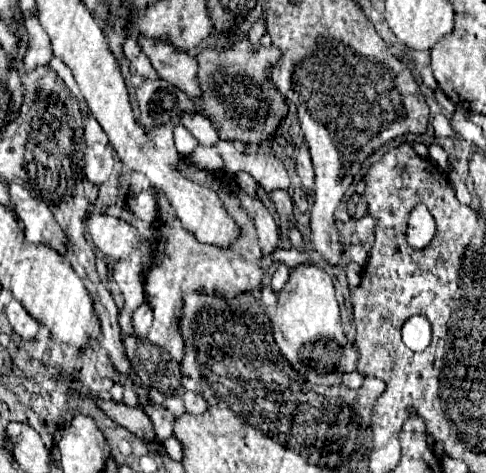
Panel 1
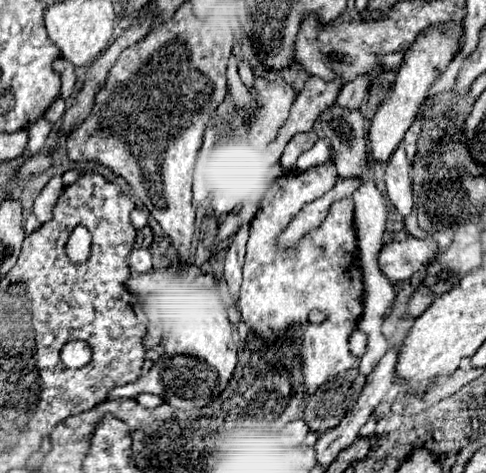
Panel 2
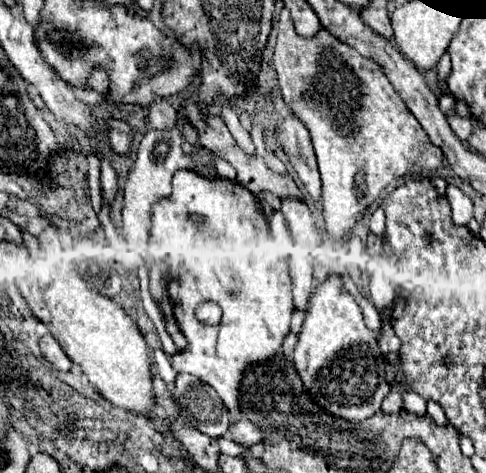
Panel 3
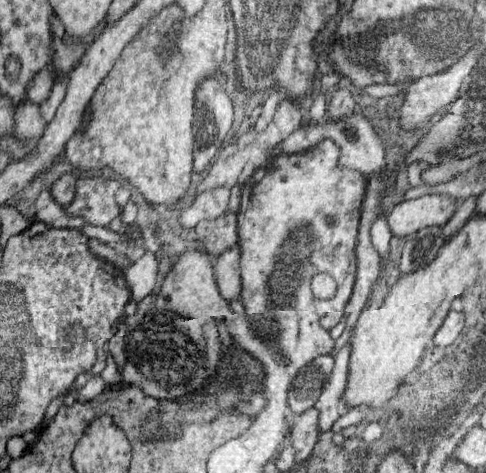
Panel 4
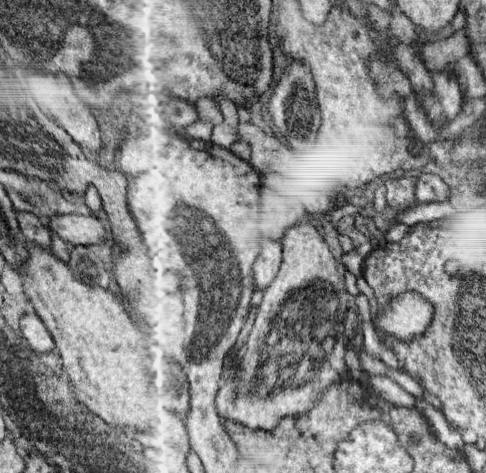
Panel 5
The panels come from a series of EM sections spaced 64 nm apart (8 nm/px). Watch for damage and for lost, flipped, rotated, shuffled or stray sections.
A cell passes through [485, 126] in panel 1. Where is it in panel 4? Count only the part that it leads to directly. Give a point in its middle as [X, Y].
[27, 125]

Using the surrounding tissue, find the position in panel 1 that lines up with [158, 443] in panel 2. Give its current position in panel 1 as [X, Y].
[347, 427]

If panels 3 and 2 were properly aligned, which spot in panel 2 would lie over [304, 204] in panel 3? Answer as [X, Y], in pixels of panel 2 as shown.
[212, 202]

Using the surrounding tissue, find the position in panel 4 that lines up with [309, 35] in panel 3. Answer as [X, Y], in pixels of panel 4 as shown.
[193, 5]

